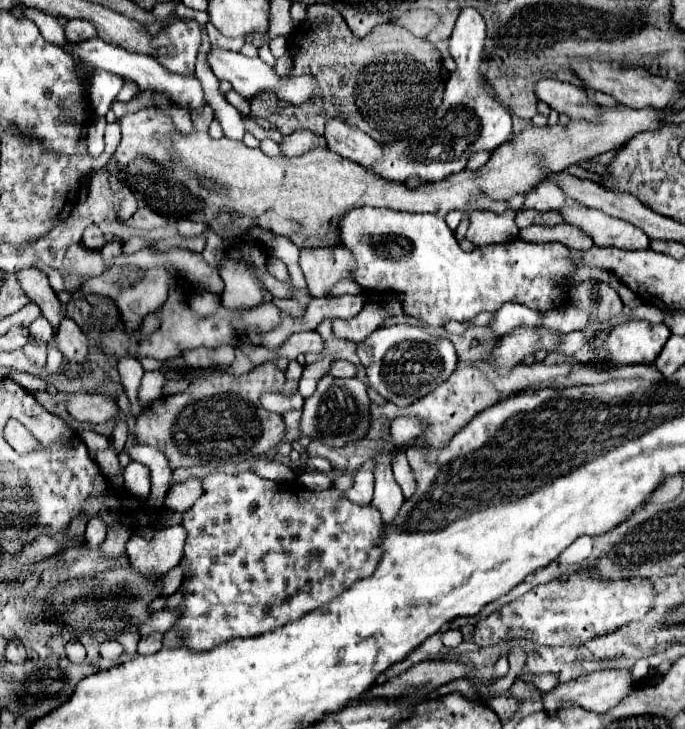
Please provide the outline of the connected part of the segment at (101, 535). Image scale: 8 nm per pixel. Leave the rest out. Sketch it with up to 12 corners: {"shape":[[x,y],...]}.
{"shape":[[100,516],[86,526],[86,547],[106,539],[107,527]]}

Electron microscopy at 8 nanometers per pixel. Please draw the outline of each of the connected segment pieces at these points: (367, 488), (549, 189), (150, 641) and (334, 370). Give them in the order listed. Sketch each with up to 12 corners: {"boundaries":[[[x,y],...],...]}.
{"boundaries":[[[356,482],[344,496],[360,506],[372,500],[372,482]],[[544,180],[526,192],[524,206],[554,210],[566,198],[556,184]],[[162,632],[138,642],[140,654],[152,654],[162,648]],[[334,360],[330,374],[354,378],[356,366],[348,360]]]}

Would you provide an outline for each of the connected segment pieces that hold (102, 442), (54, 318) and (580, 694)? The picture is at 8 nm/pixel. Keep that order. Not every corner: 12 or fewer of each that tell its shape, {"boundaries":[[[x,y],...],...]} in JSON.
{"boundaries":[[[80,430],[78,436],[92,454],[108,448],[106,436]],[[38,268],[18,272],[22,290],[58,328],[64,318],[60,300]],[[600,670],[544,694],[544,710],[576,702],[618,706],[638,684],[632,670]]]}

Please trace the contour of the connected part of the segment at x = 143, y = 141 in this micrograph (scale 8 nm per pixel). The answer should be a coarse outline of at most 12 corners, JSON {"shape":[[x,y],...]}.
{"shape":[[148,108],[120,120],[116,166],[136,156],[168,166],[172,120]]}

